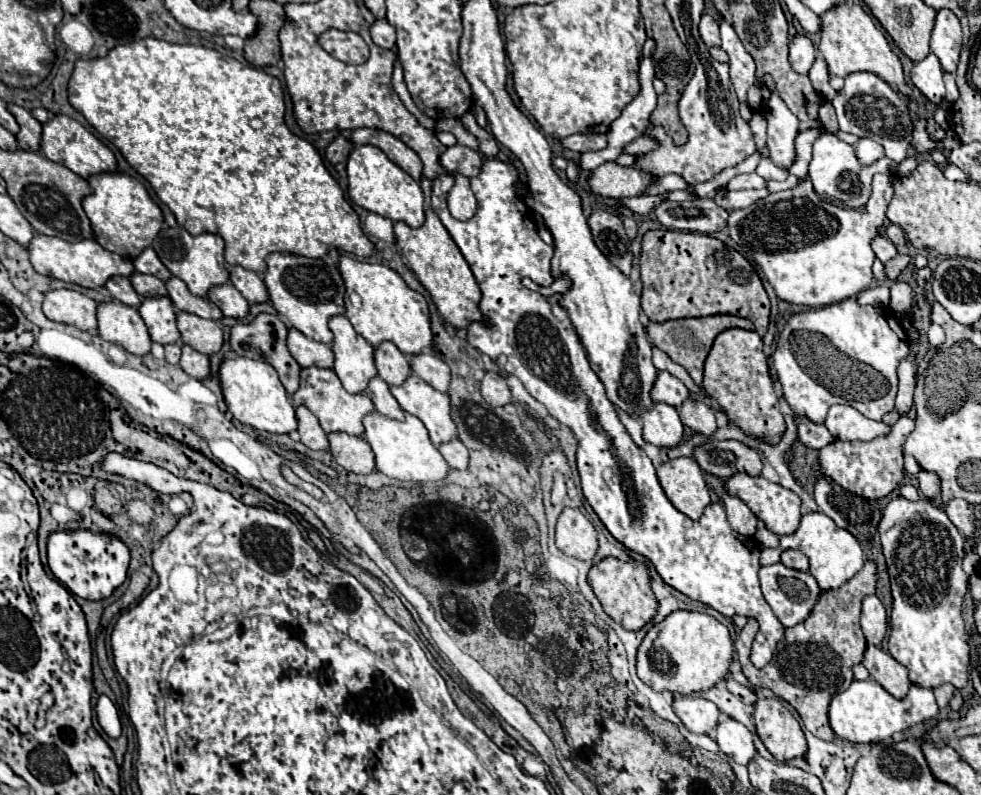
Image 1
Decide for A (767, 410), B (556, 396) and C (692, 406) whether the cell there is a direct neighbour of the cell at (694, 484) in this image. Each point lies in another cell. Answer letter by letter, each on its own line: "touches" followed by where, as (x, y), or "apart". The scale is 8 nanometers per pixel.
A: apart
B: touches (673, 504)
C: apart

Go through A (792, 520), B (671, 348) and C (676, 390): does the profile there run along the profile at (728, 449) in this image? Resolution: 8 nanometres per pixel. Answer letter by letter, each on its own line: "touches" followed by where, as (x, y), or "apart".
A: touches (744, 472)
B: apart
C: apart

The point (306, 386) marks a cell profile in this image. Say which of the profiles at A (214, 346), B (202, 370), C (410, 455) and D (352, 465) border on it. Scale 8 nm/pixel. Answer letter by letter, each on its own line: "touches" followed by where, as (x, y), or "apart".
A: apart
B: apart
C: touches (363, 423)
D: touches (346, 432)

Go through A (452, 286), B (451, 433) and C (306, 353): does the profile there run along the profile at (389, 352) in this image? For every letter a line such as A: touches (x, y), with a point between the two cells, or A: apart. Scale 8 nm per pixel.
A: apart
B: touches (403, 383)
C: apart

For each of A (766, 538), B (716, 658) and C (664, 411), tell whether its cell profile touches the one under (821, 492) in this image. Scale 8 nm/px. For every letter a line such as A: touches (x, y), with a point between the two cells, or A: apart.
A: apart
B: apart
C: apart

